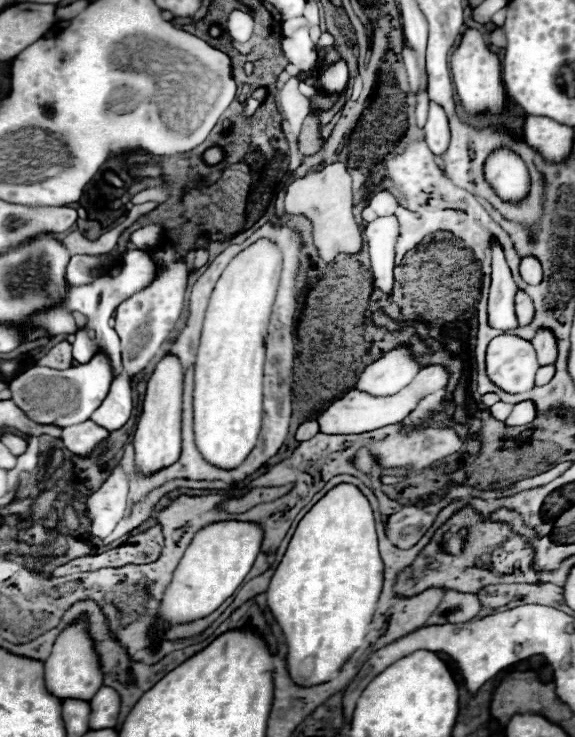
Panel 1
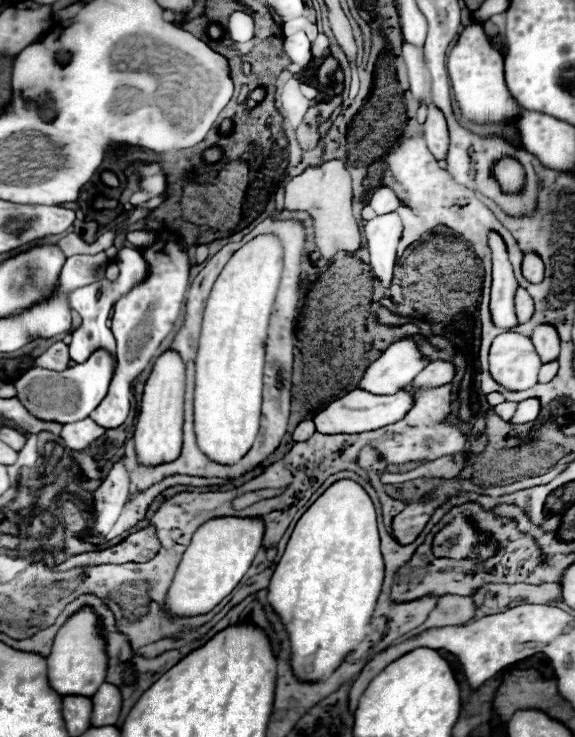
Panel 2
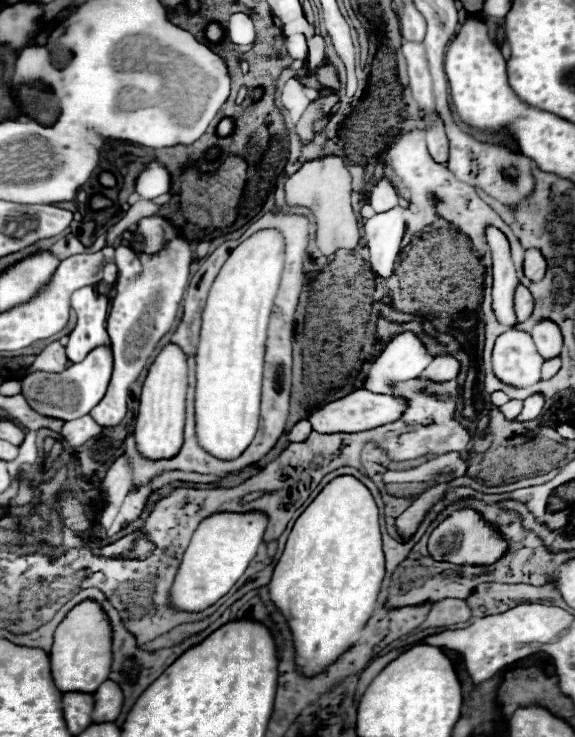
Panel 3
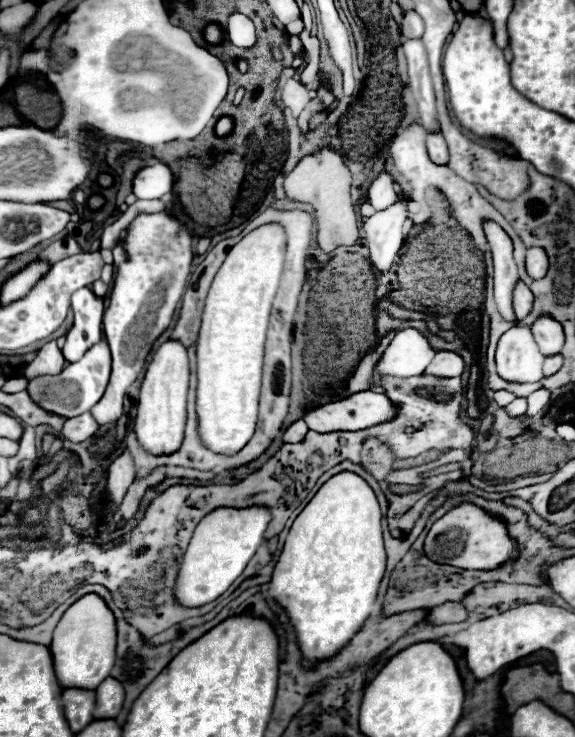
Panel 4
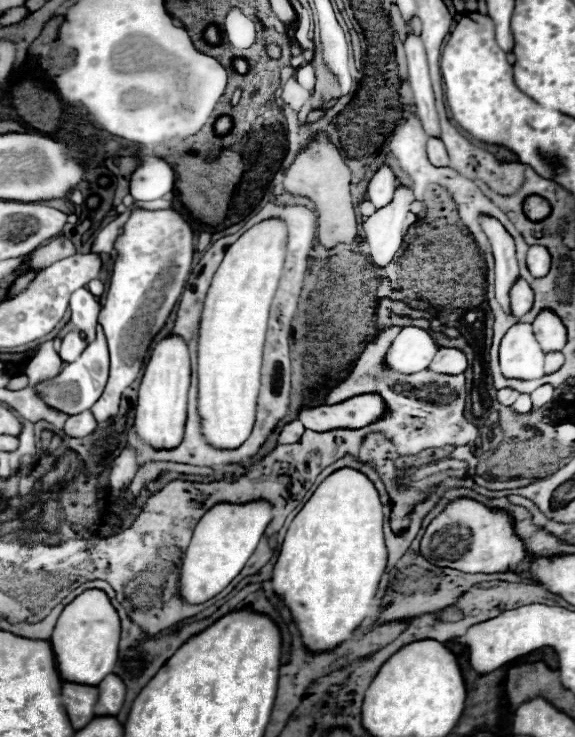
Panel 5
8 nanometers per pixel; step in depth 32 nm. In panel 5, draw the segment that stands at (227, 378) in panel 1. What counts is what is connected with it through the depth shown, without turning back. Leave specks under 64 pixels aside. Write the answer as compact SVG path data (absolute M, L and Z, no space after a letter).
M268 218L248 228L234 244L228 246L216 276L208 288L198 338L198 412L202 418L202 432L216 448L236 448L252 432L256 420L256 398L260 390L262 348L268 328L270 304L278 288L286 258L286 224L280 218Z

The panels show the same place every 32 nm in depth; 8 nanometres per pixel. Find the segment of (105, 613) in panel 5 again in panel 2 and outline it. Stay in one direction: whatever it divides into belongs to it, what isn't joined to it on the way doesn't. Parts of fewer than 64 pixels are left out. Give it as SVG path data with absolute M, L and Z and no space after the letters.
M84 606L76 610L56 632L52 652L48 656L48 678L52 688L60 694L80 694L94 696L100 684L106 680L108 654L106 654L106 638L100 632L98 616L92 608Z

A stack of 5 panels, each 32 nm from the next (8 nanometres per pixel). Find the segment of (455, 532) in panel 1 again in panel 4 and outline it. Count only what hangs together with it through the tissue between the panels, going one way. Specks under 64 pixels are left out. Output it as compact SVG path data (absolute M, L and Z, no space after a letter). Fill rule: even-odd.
M462 502L454 506L452 510L448 510L442 518L438 518L432 524L432 528L428 530L426 542L424 542L424 554L436 564L448 564L448 566L456 566L462 570L496 570L504 562L518 558L518 544L514 538L508 536L508 528L500 516L490 516L484 508L472 502ZM454 528L466 532L462 534L464 542L462 540L442 540L442 542L434 540L434 536L446 534Z

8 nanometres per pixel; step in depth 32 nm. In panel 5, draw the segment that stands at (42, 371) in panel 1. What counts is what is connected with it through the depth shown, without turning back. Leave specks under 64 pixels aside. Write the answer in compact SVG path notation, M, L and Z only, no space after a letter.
M96 326L96 340L84 348L80 358L66 364L56 378L44 382L40 386L40 392L50 406L54 406L66 414L78 414L78 412L92 408L92 404L100 398L100 394L104 392L104 386L106 386L106 380L108 380L108 370L110 370L110 356L108 356L106 338L104 338L102 328Z

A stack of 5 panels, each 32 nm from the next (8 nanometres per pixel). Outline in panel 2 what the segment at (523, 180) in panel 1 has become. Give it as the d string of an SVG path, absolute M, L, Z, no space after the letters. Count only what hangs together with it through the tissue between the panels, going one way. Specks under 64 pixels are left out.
M506 160L496 166L496 178L502 182L504 188L512 192L516 192L522 186L522 176L524 176L522 166L516 160Z

